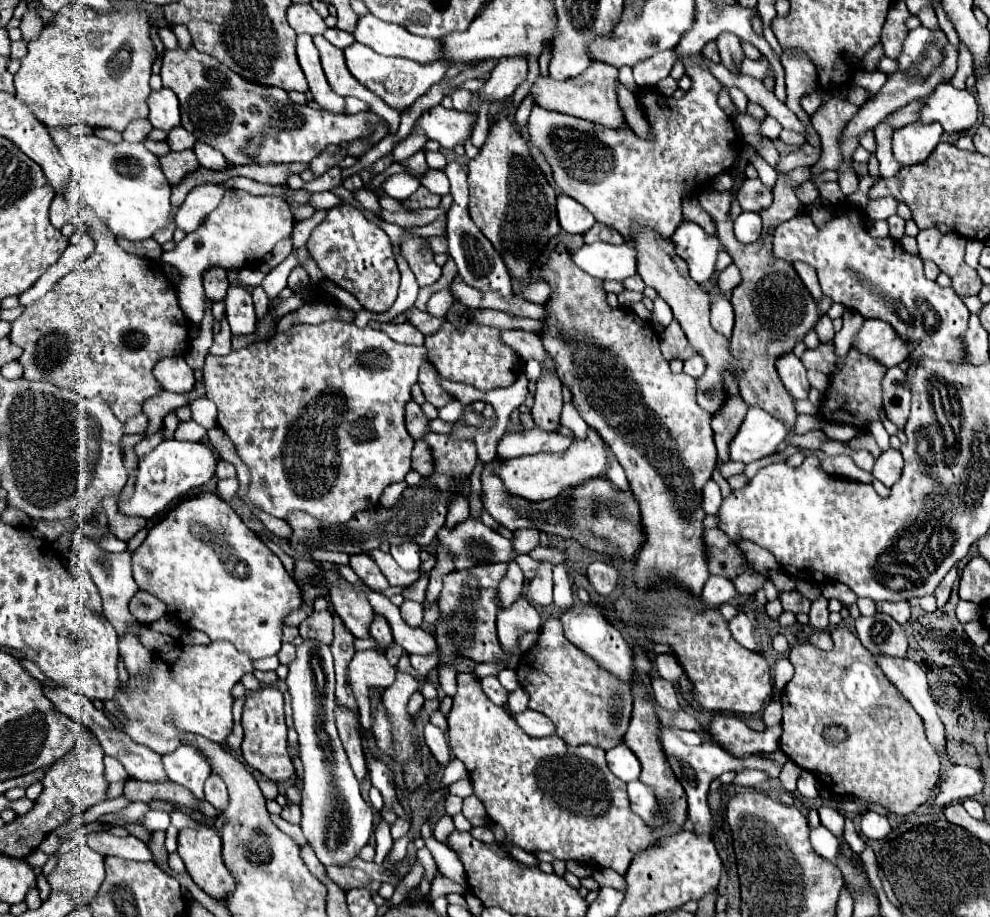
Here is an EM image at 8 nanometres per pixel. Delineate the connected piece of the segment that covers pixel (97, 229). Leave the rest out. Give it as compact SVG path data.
M96 217L88 223L88 231L90 231L90 235L92 235L92 239L94 239L94 243L96 243L96 249L92 251L92 255L90 255L88 259L80 261L80 263L76 265L76 269L70 271L68 275L64 275L58 283L54 283L54 287L52 287L42 299L38 299L38 301L34 301L32 305L28 305L28 307L24 309L24 313L22 313L16 321L12 321L12 331L10 331L8 337L10 337L10 341L12 341L14 345L20 345L20 347L24 349L24 353L22 353L20 359L18 359L18 363L24 367L24 379L28 379L28 381L48 381L48 383L52 383L52 385L56 385L56 387L72 389L72 391L76 391L78 395L88 397L88 399L102 397L102 399L110 405L110 409L112 409L112 413L116 415L116 419L124 423L128 417L134 417L134 415L142 413L142 407L144 407L144 403L146 403L150 397L162 393L160 383L154 381L152 369L154 369L154 365L156 365L162 357L178 357L178 355L184 355L184 353L188 351L188 347L190 347L190 337L188 337L190 321L186 319L186 315L182 315L182 311L180 311L180 307L178 307L178 299L176 299L176 289L174 289L174 285L164 277L162 267L160 267L158 261L142 259L142 257L138 257L138 255L126 253L126 251L116 243L116 237L114 237L114 235L102 225L102 221L98 221Z

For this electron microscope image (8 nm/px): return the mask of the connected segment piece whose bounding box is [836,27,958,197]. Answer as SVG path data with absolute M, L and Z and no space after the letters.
M918 27L918 29L912 29L908 33L908 37L904 41L902 55L896 61L898 61L898 71L888 75L888 81L884 83L884 87L860 107L860 111L846 123L846 127L844 127L844 131L842 131L840 139L838 139L838 147L842 151L842 163L836 169L836 173L838 173L838 185L840 185L840 189L842 189L842 193L846 197L852 195L858 189L858 175L854 171L852 153L860 145L858 143L860 135L866 133L868 129L874 129L882 119L886 119L890 113L894 113L896 109L904 107L906 103L926 97L938 83L950 81L954 77L954 73L956 73L958 49L948 41L948 37L946 37L946 33L942 29Z

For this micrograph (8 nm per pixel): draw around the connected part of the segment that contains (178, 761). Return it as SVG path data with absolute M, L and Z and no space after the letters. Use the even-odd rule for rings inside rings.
M182 745L182 747L178 747L178 751L164 755L162 763L164 763L168 777L174 783L188 787L200 799L204 797L204 793L202 793L204 781L208 779L212 767L210 767L206 755L202 755L202 751L198 751L198 747Z

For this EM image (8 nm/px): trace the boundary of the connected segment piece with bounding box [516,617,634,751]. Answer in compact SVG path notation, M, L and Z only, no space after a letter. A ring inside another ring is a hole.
M550 617L542 625L536 647L522 655L516 673L522 687L530 693L530 709L550 717L558 737L568 745L588 743L608 751L616 747L618 739L626 733L634 703L630 687L600 669L594 659L574 647L564 637L562 621L558 617Z

